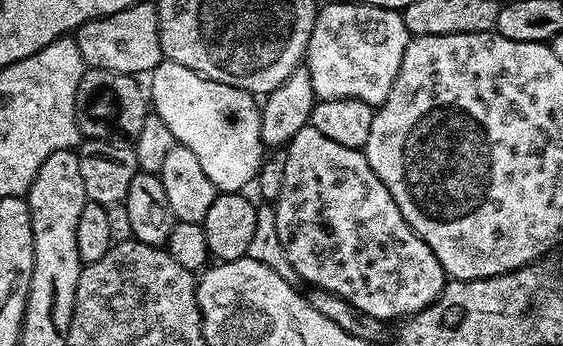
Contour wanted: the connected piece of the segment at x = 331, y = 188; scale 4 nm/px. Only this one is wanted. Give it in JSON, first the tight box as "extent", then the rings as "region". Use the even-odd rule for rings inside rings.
{"extent":[274,125,446,323],"region":[[[307,125],[302,127],[302,131],[298,131],[298,135],[294,135],[292,141],[288,142],[286,152],[288,152],[288,158],[284,161],[284,178],[280,181],[280,198],[274,201],[274,205],[278,210],[278,224],[280,226],[278,239],[282,243],[282,251],[286,251],[286,259],[290,263],[290,267],[294,267],[296,276],[301,282],[303,280],[309,281],[307,283],[309,286],[325,289],[327,293],[338,295],[346,303],[354,306],[359,313],[374,315],[379,321],[387,323],[412,317],[430,303],[434,303],[434,299],[438,299],[438,295],[444,290],[446,284],[446,274],[442,263],[438,263],[434,251],[430,251],[428,244],[414,232],[410,223],[406,223],[402,211],[398,211],[398,203],[394,203],[394,199],[390,195],[390,191],[386,191],[382,179],[378,179],[378,175],[374,175],[370,163],[364,158],[361,150],[341,147],[339,143],[326,139],[326,135],[314,131],[312,125]]]}

